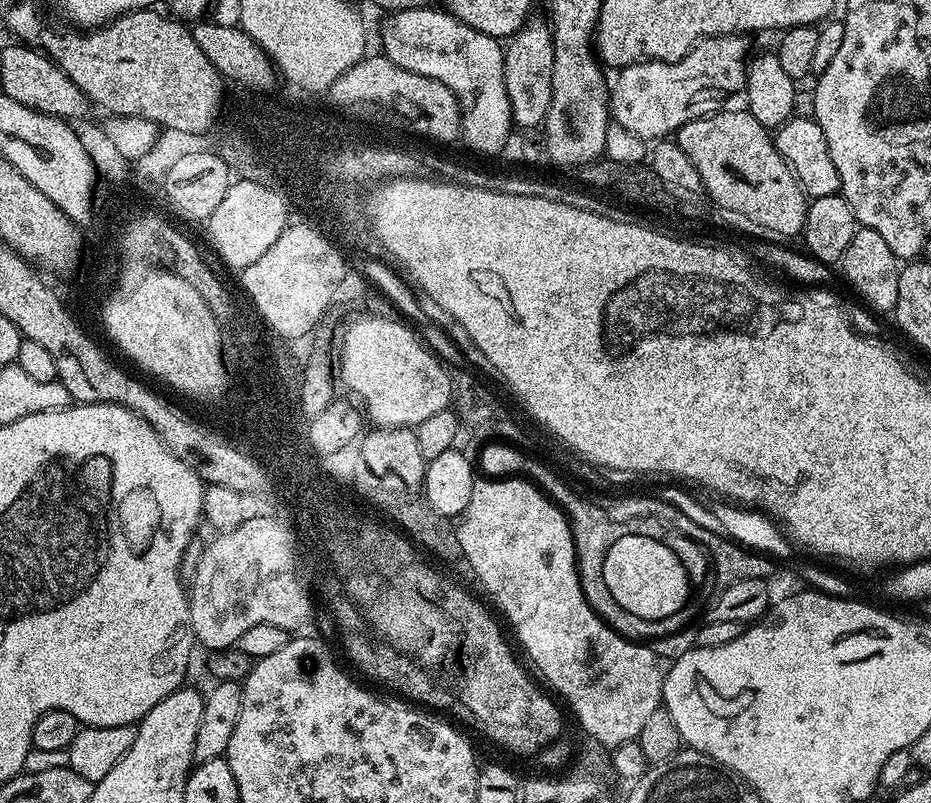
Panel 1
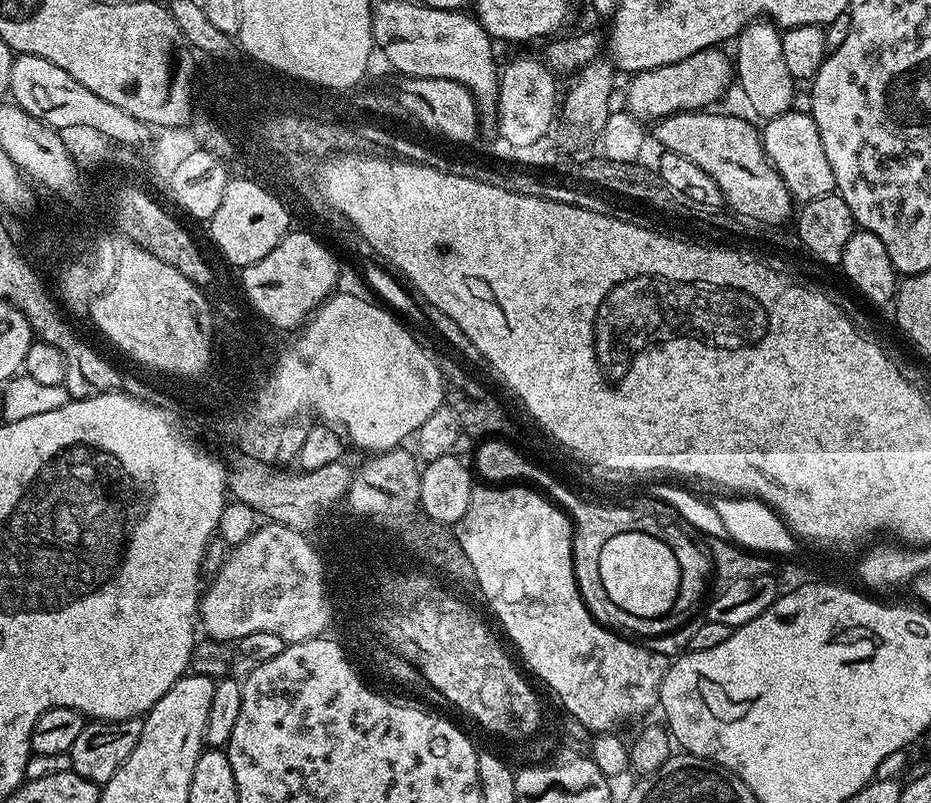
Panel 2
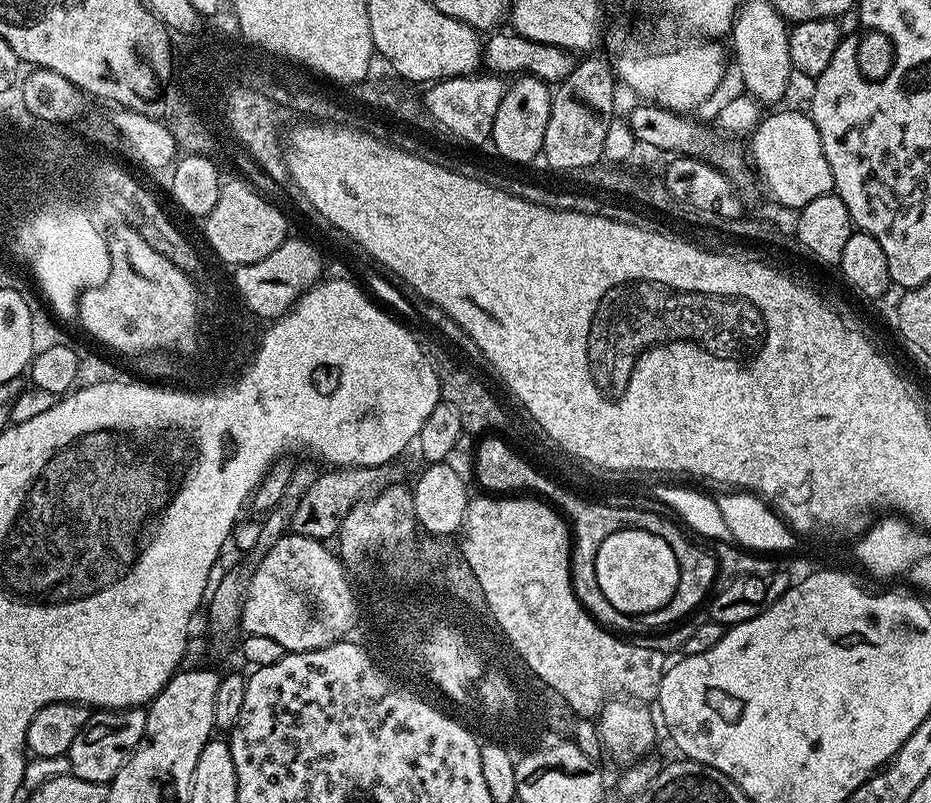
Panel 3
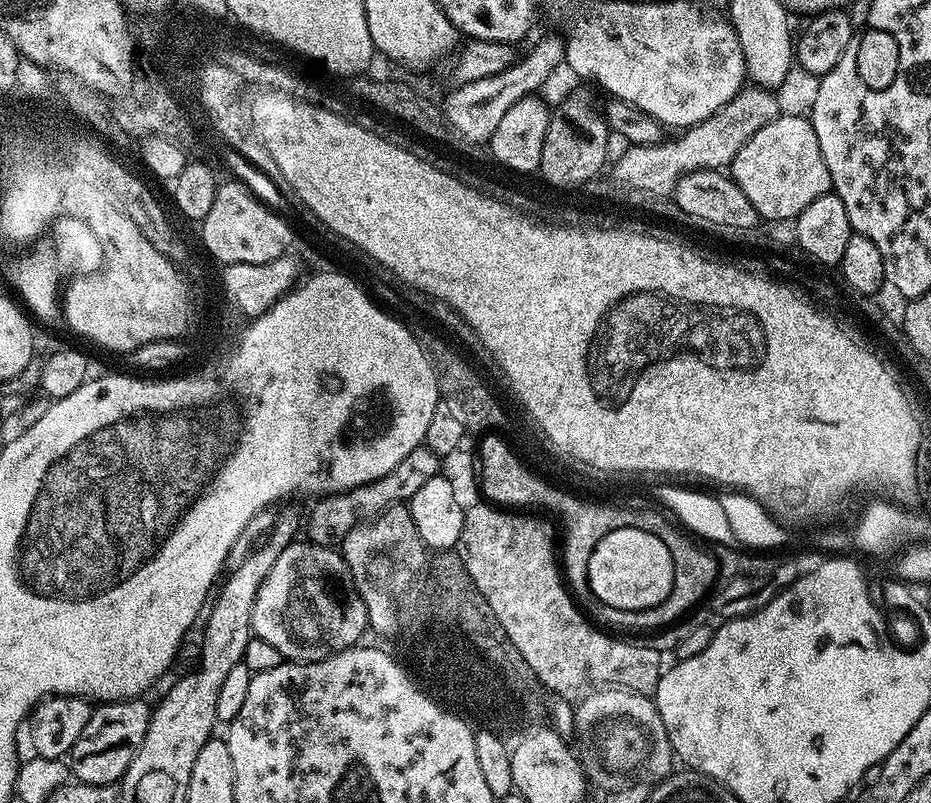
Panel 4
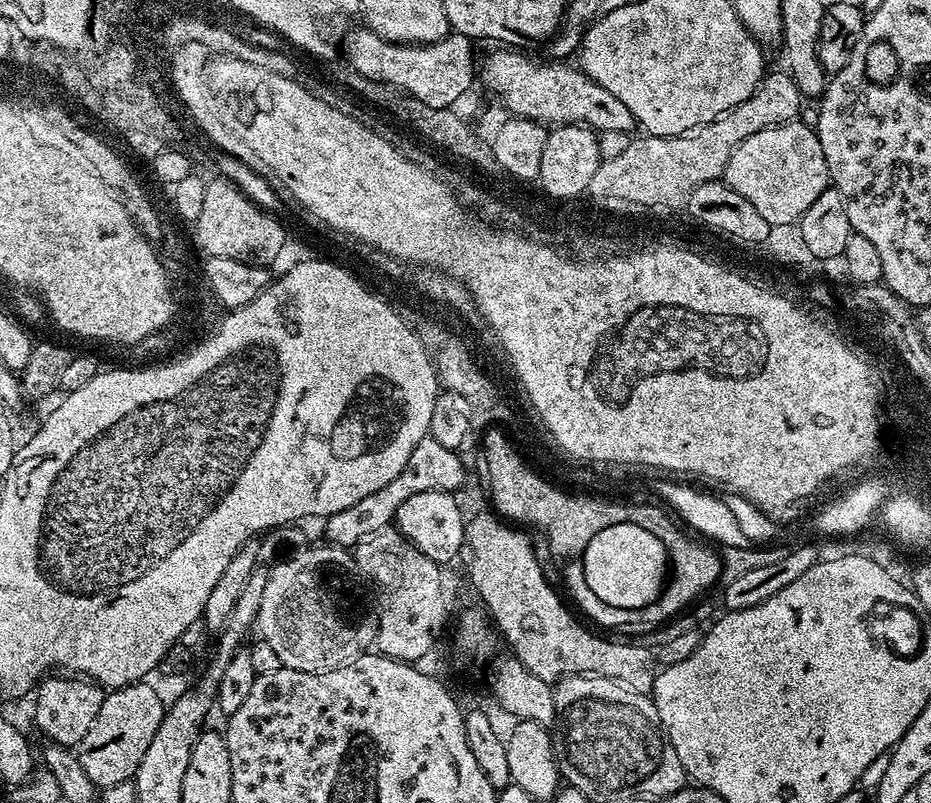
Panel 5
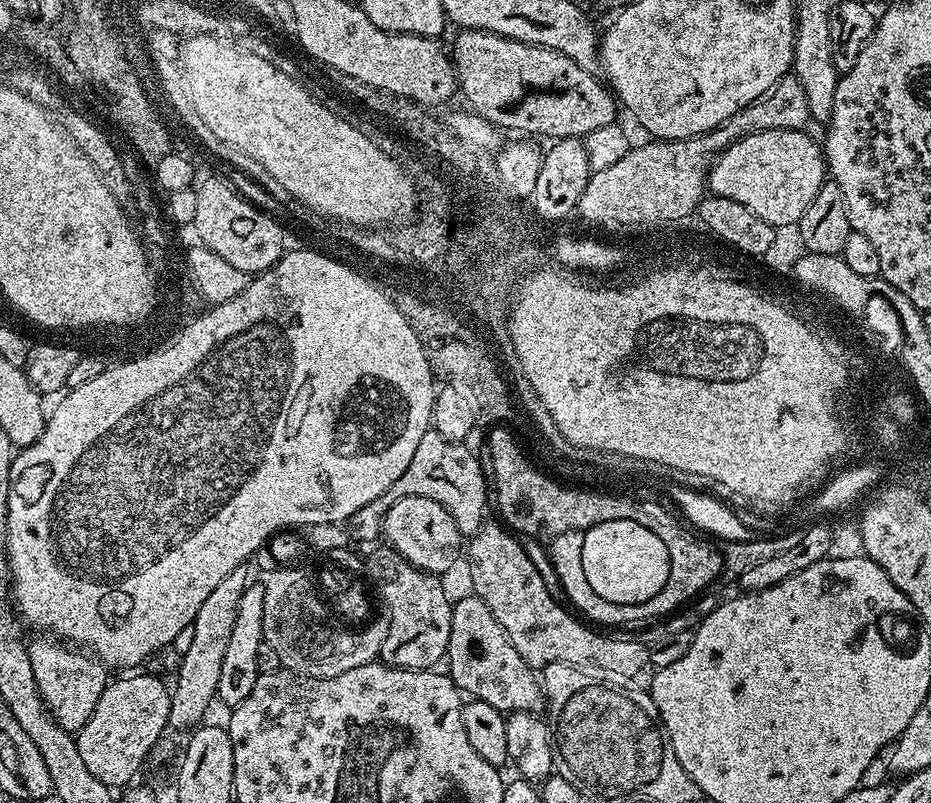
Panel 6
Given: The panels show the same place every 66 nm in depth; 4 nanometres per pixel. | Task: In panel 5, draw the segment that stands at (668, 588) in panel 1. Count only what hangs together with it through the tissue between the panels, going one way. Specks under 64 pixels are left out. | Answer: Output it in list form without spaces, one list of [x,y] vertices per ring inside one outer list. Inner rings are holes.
[[[633,524],[608,526],[590,540],[582,557],[584,584],[610,606],[642,607],[654,603],[665,589],[669,572],[669,556],[662,541]]]

